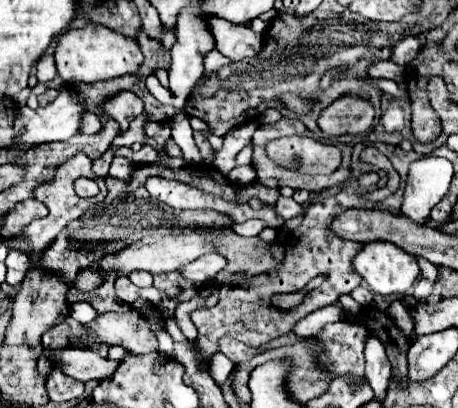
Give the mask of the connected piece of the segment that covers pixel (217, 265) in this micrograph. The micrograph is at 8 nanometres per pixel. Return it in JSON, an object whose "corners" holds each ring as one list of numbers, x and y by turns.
{"corners":[[209,253,205,257,199,257,197,261,185,265,185,269,181,269,183,277,189,279,189,281,199,281,199,283,205,283,205,281,213,281,215,275,225,267,225,259,217,253]]}

